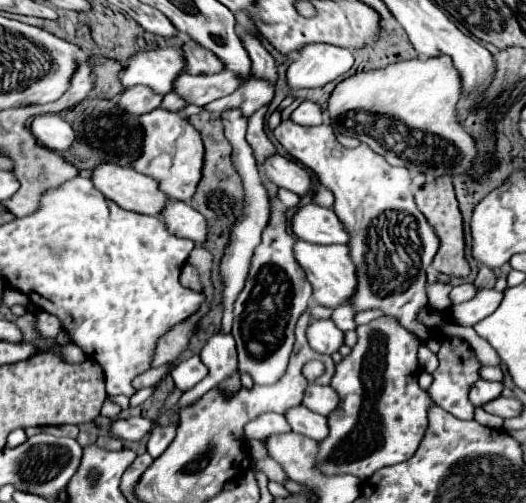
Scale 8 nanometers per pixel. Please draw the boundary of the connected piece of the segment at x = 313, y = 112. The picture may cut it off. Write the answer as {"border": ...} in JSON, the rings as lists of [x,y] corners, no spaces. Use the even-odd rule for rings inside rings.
{"border":[[[302,102],[294,112],[292,112],[292,120],[296,124],[308,124],[308,126],[316,126],[322,124],[322,110],[316,102]]]}

